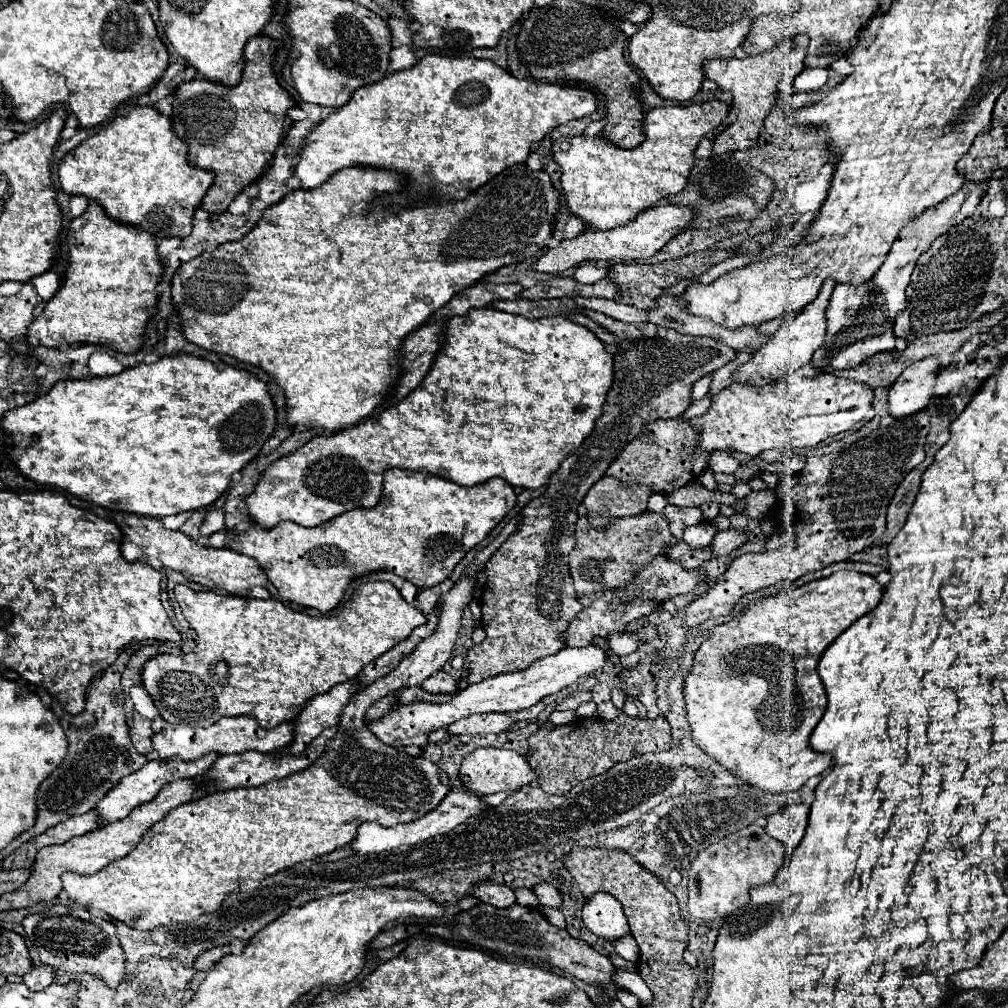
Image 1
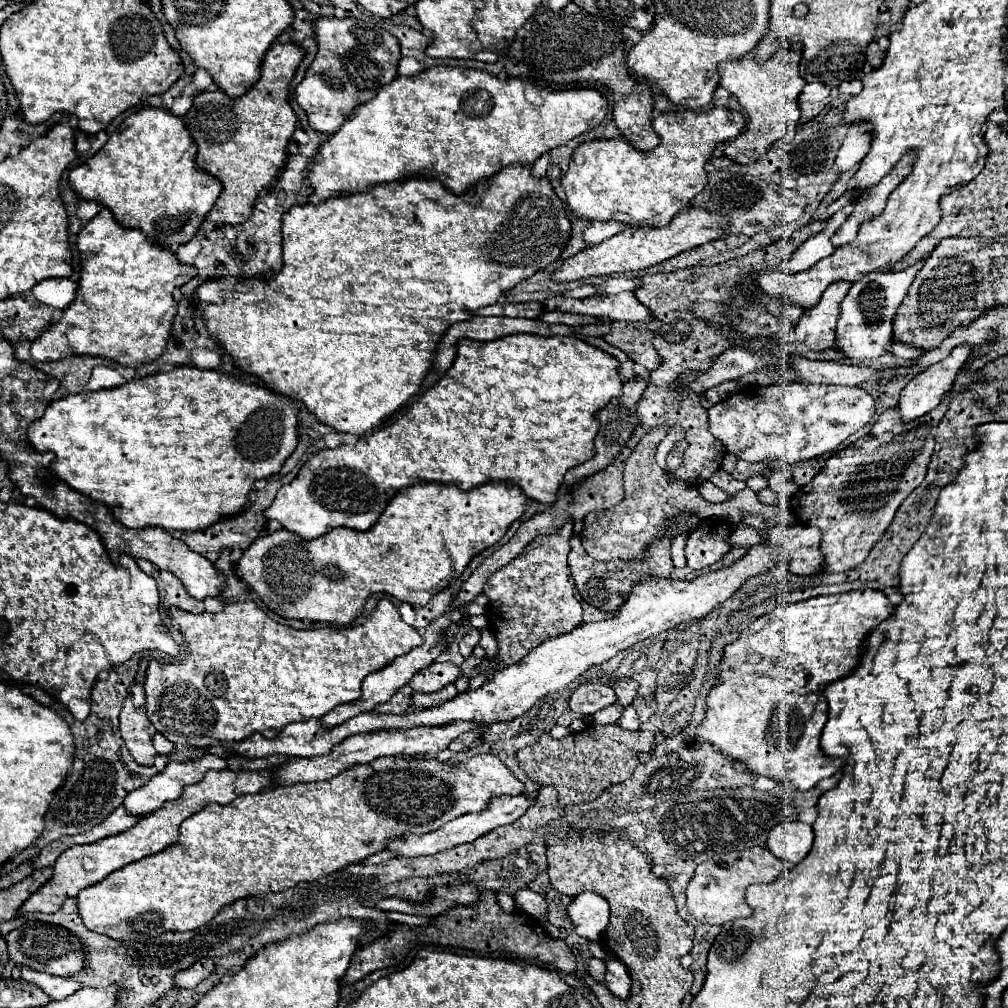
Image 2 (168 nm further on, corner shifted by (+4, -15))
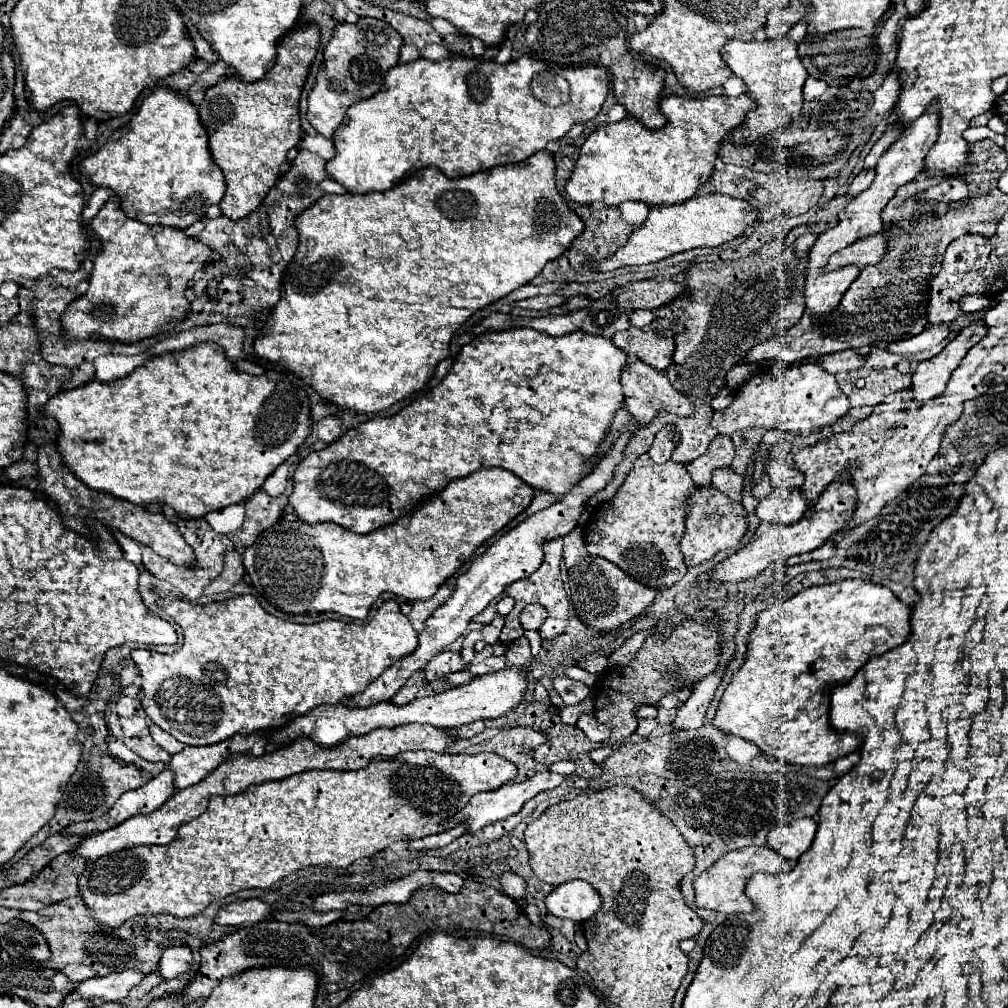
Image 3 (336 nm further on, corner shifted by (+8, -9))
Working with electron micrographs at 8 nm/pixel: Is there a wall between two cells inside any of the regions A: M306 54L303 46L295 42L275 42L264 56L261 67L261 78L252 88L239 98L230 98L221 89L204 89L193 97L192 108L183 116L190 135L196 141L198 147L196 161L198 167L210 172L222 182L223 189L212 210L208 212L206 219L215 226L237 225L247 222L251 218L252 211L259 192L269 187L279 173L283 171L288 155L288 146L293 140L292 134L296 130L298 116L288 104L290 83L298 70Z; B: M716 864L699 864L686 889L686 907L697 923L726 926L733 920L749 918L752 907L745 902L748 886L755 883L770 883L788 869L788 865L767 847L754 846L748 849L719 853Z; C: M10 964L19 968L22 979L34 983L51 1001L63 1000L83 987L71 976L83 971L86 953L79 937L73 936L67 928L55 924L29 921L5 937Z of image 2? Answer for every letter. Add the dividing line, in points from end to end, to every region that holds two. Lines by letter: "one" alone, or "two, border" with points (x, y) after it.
A: one
B: one
C: two, border (19, 968), (24, 966), (54, 975), (70, 977)

